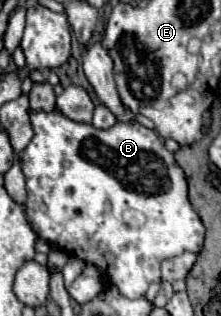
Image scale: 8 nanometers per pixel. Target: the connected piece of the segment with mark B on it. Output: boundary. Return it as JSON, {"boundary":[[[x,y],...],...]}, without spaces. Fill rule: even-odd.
{"boundary":[[[58,108],[50,110],[50,112],[44,112],[44,110],[30,110],[30,122],[32,122],[32,130],[34,130],[34,136],[30,140],[30,144],[16,154],[18,162],[22,164],[22,172],[24,172],[24,178],[26,178],[26,192],[28,192],[28,200],[24,204],[26,208],[26,218],[30,222],[30,226],[38,232],[40,238],[44,238],[48,244],[52,244],[54,248],[58,248],[60,252],[68,254],[68,256],[74,256],[78,260],[84,260],[84,262],[90,262],[94,264],[98,270],[102,270],[102,274],[106,274],[108,282],[114,284],[120,294],[124,294],[126,298],[134,300],[134,298],[142,298],[148,290],[148,286],[156,280],[160,280],[160,264],[162,260],[166,258],[174,258],[182,252],[194,252],[198,254],[202,250],[202,242],[204,242],[204,224],[200,220],[200,216],[194,212],[194,208],[190,206],[188,202],[188,186],[186,186],[186,176],[182,172],[182,168],[176,164],[174,160],[174,154],[166,150],[162,138],[142,126],[140,122],[136,120],[130,120],[130,122],[116,122],[112,128],[106,128],[106,130],[100,130],[100,128],[94,128],[92,124],[86,124],[86,122],[76,122],[76,120],[70,120],[68,116],[64,116]]]}

